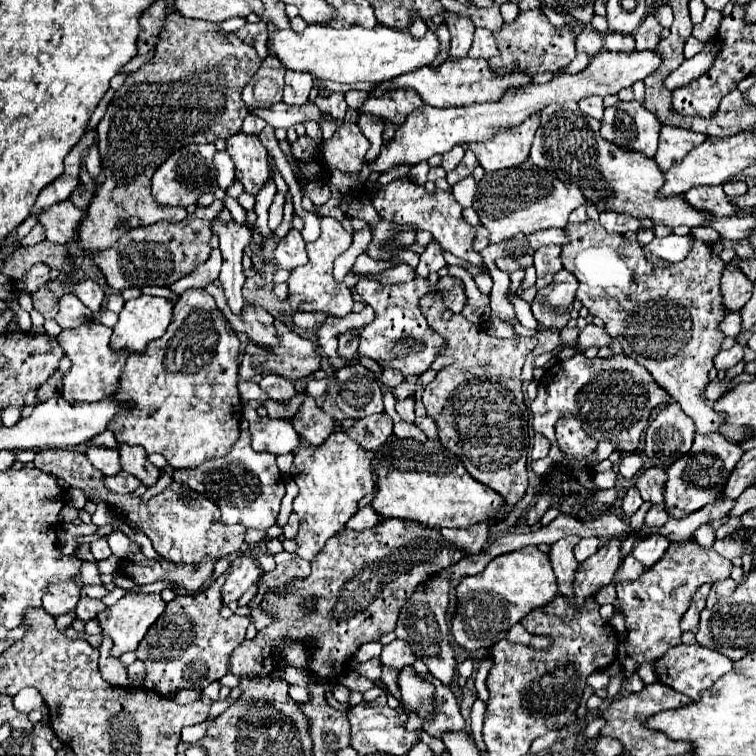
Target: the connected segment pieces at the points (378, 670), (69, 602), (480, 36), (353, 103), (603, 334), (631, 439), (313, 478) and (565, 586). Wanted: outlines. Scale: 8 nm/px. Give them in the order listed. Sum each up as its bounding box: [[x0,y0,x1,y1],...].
[[348,658,382,680],[42,582,80,618],[468,28,498,60],[346,90,366,110],[578,324,610,348],[530,352,670,454],[290,426,374,562],[550,536,578,596]]

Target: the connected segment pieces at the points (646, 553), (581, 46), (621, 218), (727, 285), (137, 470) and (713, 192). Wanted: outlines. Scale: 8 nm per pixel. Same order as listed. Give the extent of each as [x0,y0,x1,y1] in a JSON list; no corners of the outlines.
[[632,536,670,568],[576,28,602,56],[598,212,652,234],[722,264,752,310],[118,444,160,486],[685,185,736,216]]

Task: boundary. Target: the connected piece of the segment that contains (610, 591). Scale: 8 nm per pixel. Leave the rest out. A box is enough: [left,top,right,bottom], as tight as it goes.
[596,582,616,606]

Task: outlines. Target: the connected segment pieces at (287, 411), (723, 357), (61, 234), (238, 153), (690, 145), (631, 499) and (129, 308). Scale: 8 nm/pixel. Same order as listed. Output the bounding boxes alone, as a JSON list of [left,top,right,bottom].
[[264,392,304,420],[714,344,742,370],[36,200,84,244],[226,132,271,194],[654,126,706,168],[620,488,642,518],[112,294,172,352]]

